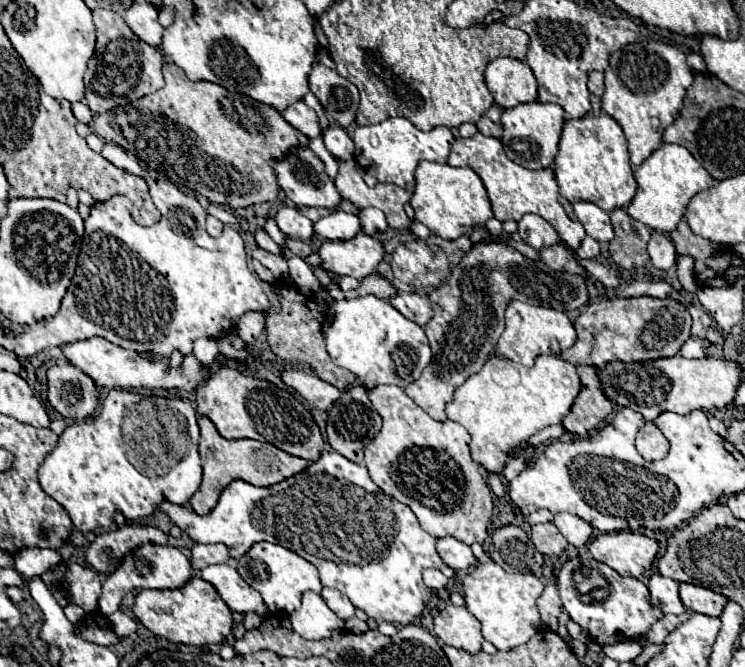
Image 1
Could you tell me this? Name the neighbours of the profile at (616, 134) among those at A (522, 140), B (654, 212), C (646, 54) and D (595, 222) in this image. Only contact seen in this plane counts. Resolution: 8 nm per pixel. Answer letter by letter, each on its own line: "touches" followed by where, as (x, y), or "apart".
A: touches (558, 143)
B: touches (636, 187)
C: touches (624, 136)
D: touches (591, 202)

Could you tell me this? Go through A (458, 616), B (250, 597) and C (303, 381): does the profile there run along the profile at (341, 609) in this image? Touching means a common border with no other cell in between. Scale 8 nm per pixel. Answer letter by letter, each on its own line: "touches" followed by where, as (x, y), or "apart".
A: apart
B: apart
C: apart

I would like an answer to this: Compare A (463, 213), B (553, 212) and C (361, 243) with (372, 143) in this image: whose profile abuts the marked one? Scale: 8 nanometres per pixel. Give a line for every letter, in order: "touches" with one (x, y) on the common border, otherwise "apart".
A: touches (416, 167)
B: touches (450, 149)
C: apart

